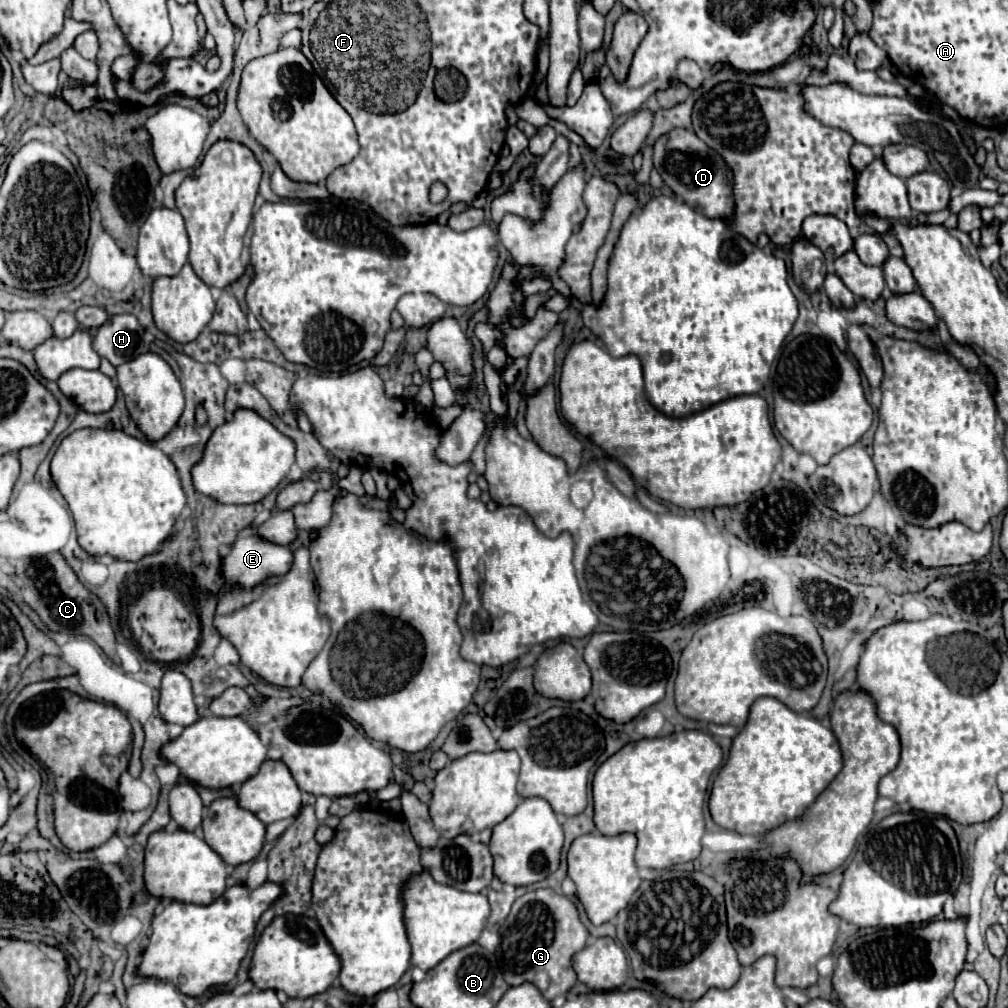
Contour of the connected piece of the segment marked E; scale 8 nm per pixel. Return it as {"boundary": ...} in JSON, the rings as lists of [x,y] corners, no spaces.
{"boundary":[[[238,535],[232,545],[230,555],[222,557],[220,561],[220,575],[224,577],[226,585],[240,585],[244,589],[252,589],[274,575],[284,575],[292,565],[292,551],[284,545],[268,543],[256,535]]]}

